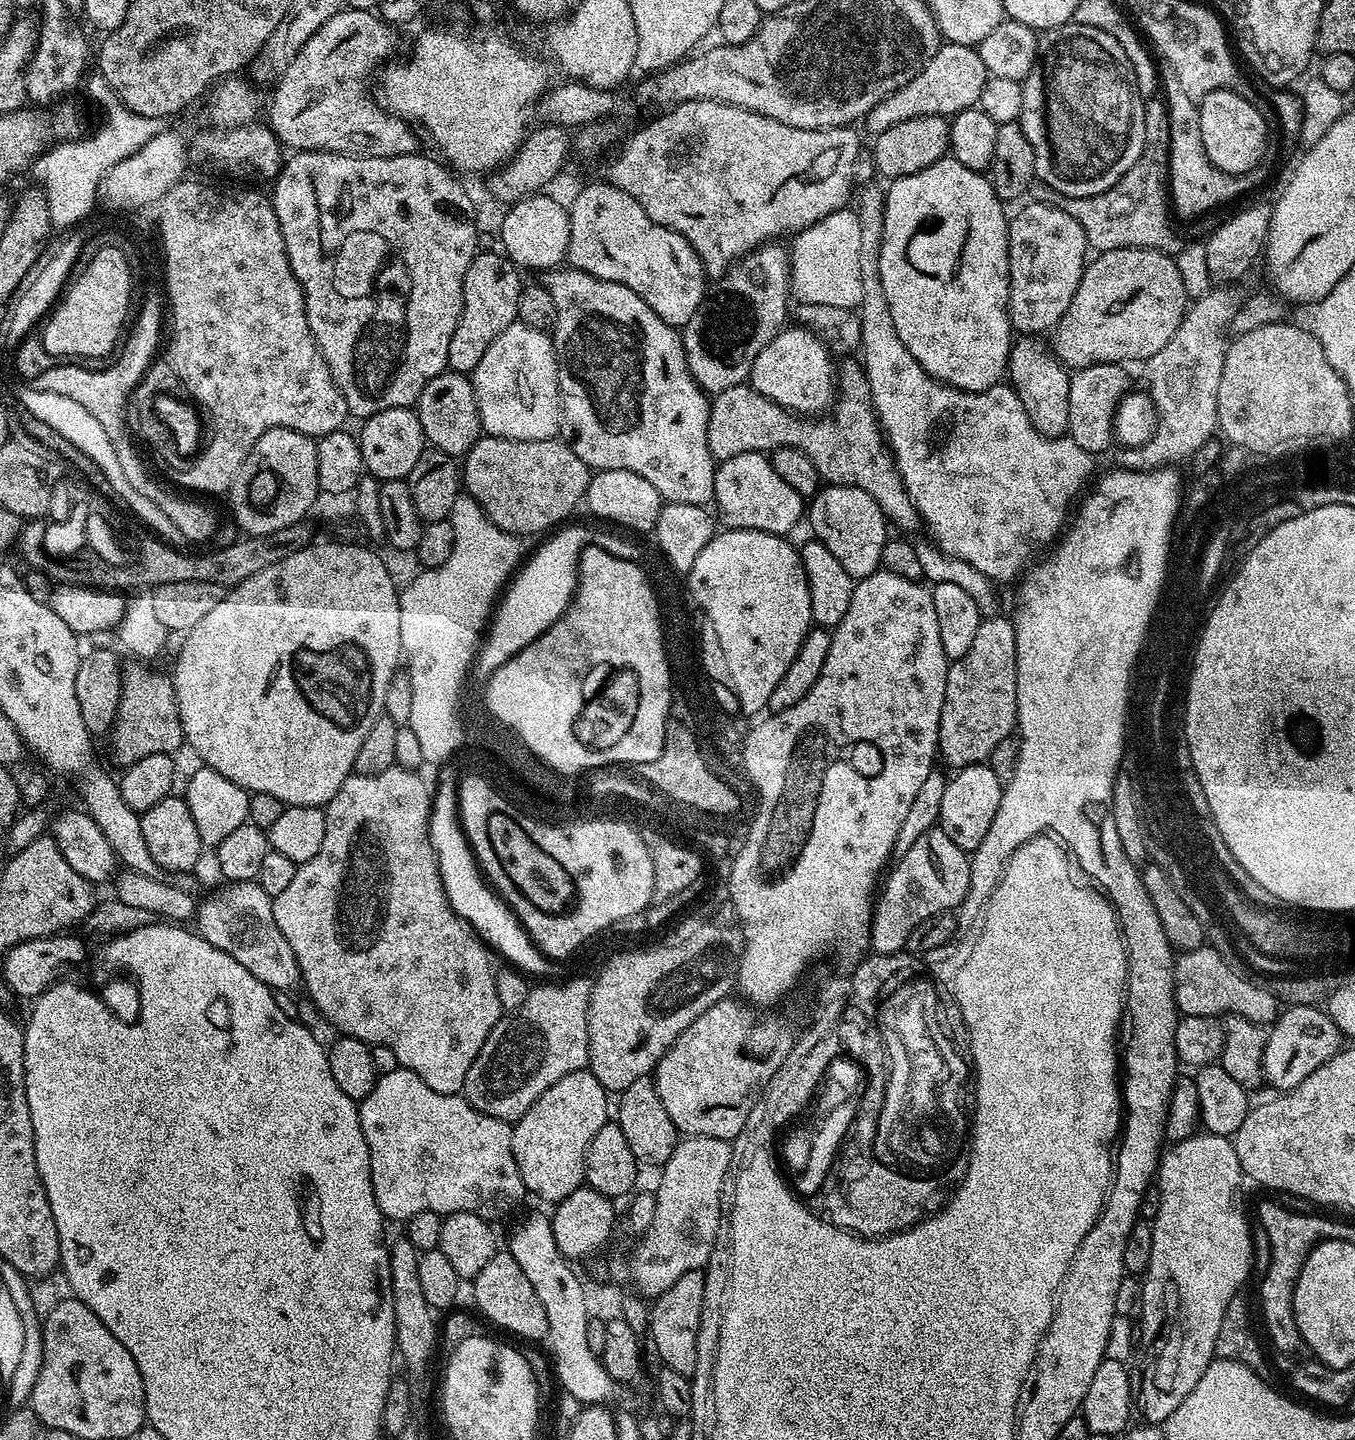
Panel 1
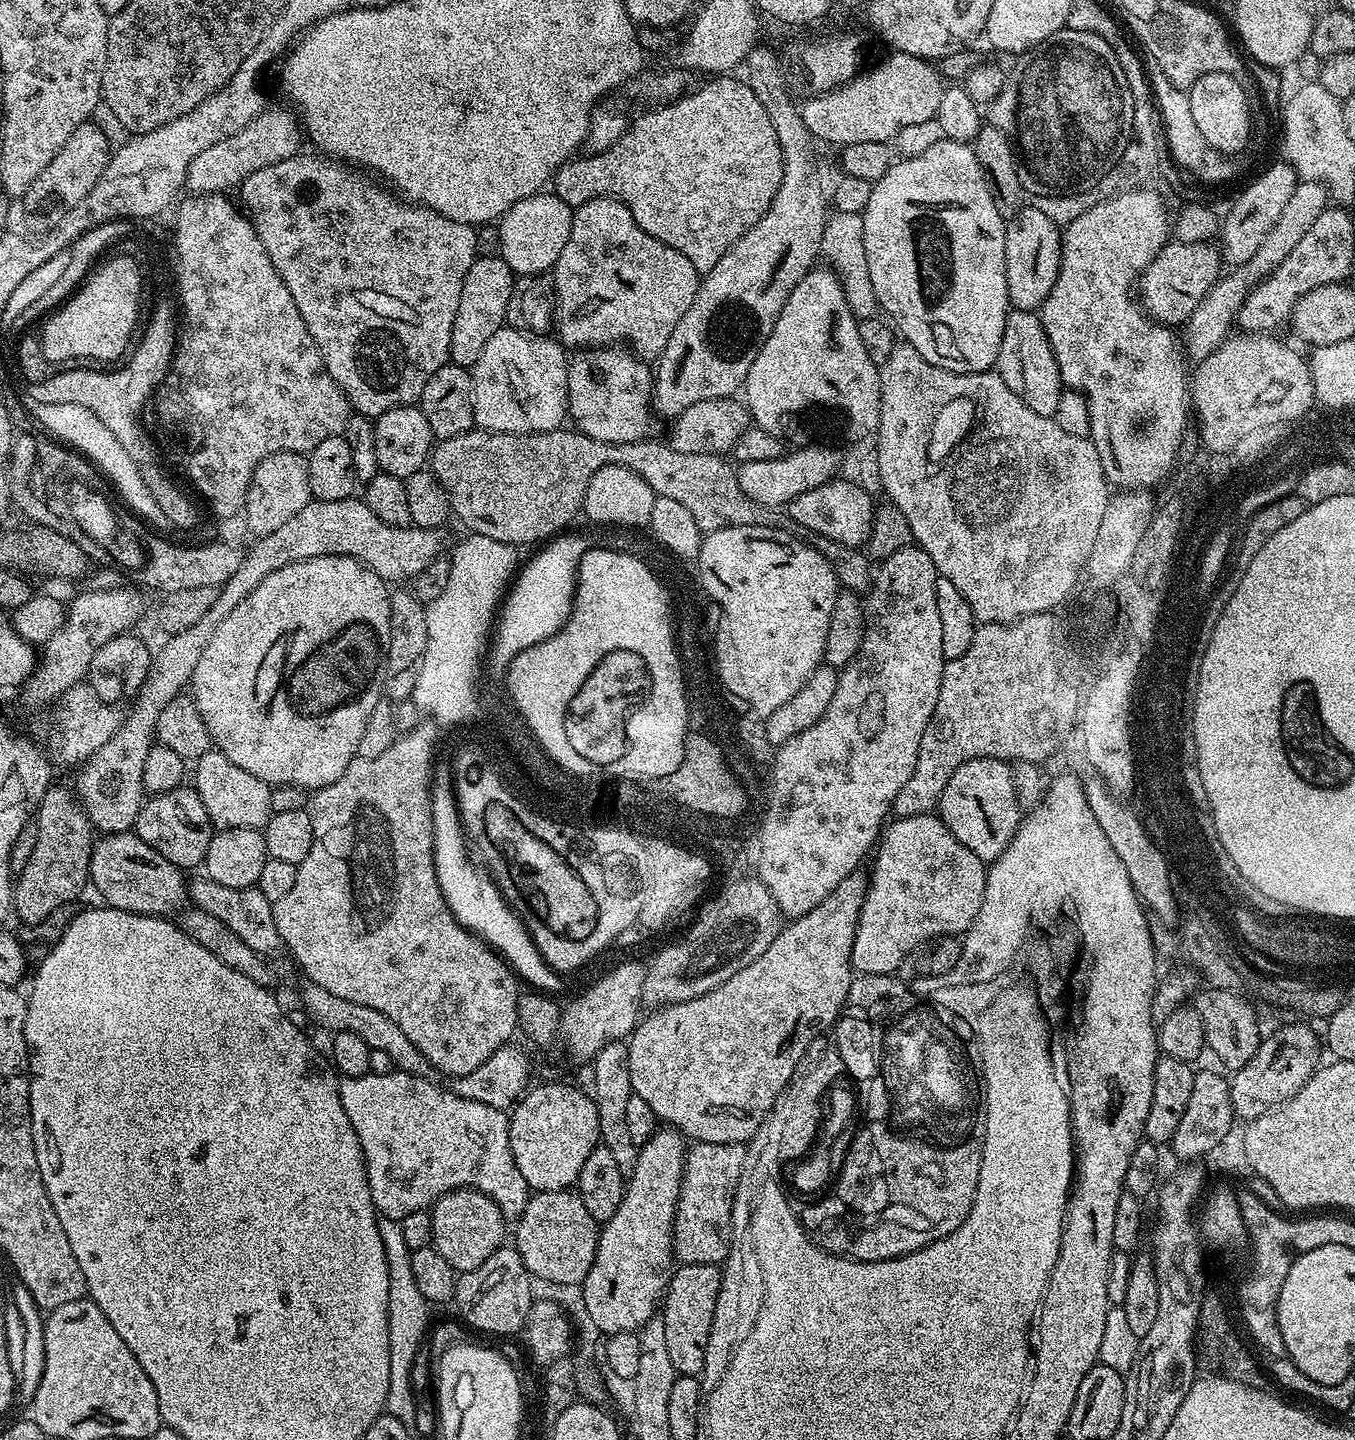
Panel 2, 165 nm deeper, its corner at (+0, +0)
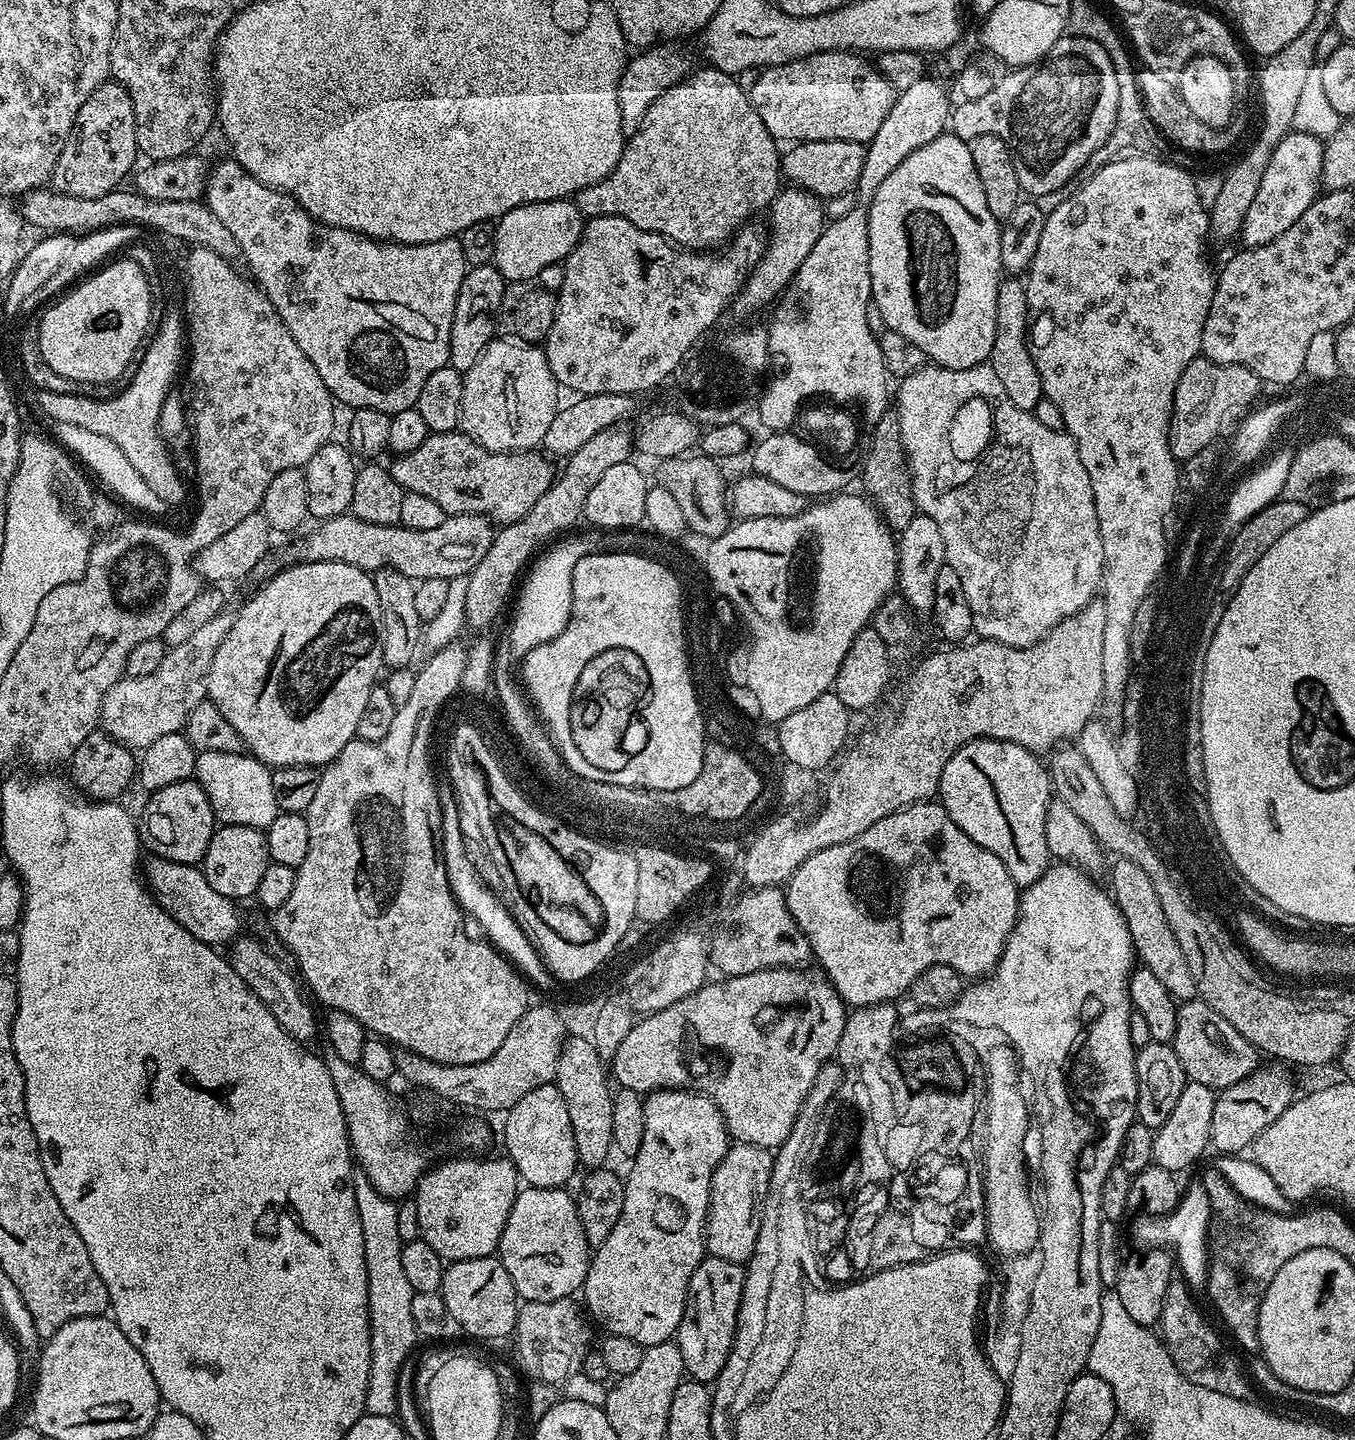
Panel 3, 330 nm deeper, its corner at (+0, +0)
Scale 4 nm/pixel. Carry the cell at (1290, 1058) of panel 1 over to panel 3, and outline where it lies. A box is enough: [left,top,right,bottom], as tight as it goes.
[1210,1067,1294,1154]

